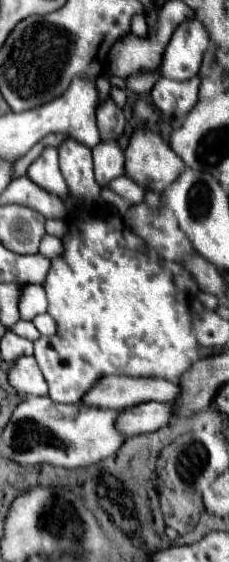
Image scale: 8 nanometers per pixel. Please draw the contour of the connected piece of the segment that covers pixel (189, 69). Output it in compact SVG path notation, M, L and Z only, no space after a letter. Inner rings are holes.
M196 17L180 23L162 57L162 75L176 81L190 79L198 73L204 51L208 49L208 33Z

